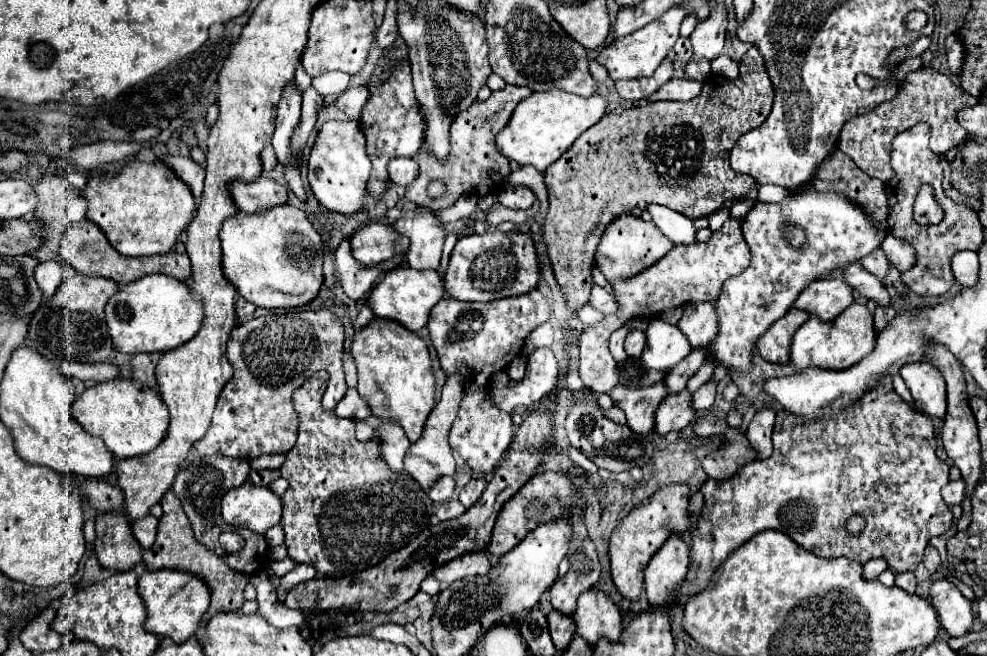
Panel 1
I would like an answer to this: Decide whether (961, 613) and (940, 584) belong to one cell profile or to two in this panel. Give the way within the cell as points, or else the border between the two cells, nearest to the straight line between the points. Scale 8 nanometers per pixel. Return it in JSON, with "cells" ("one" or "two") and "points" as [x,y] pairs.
{"cells":"one","points":[[944,604]]}

